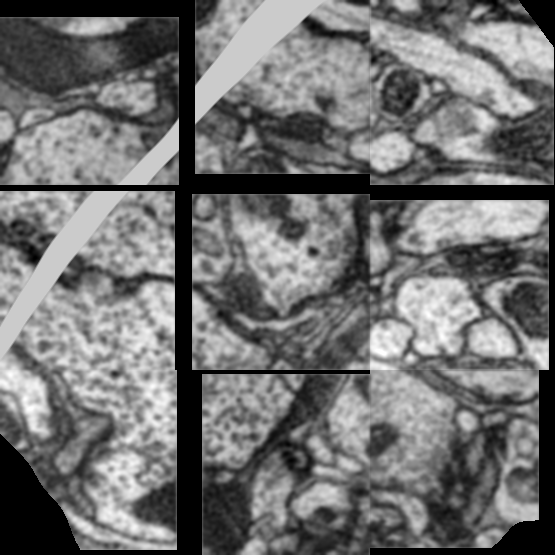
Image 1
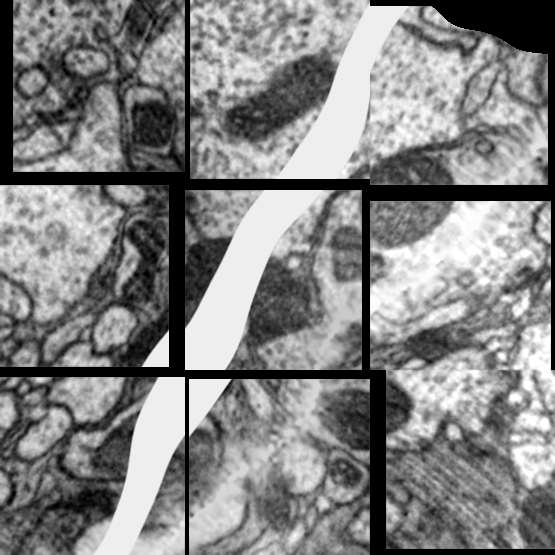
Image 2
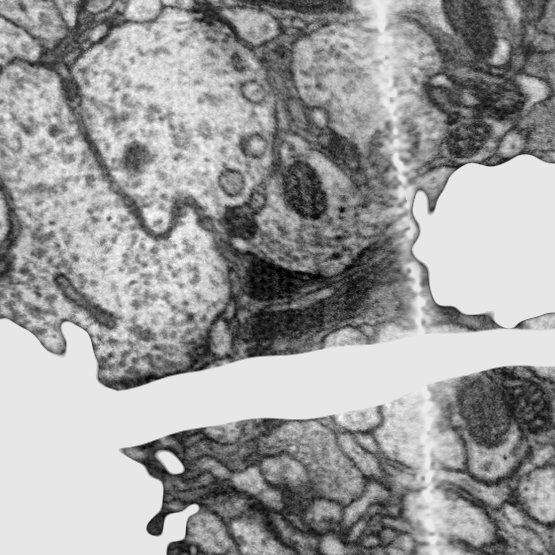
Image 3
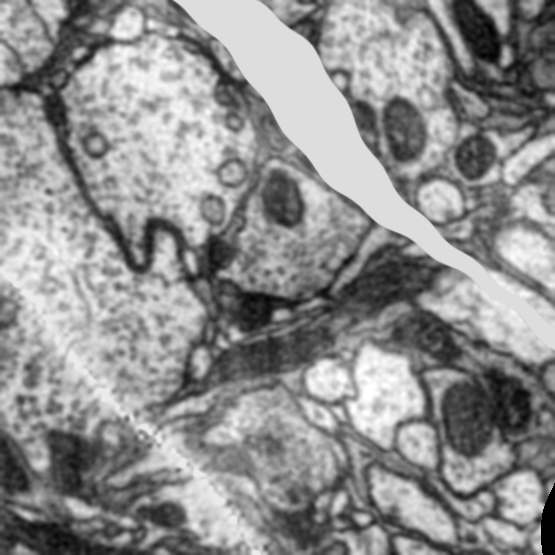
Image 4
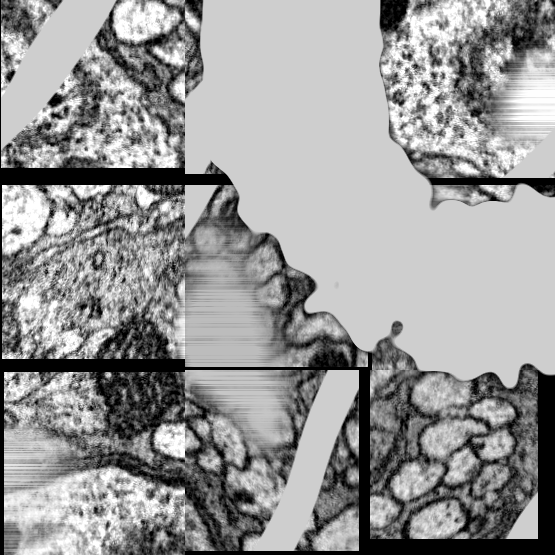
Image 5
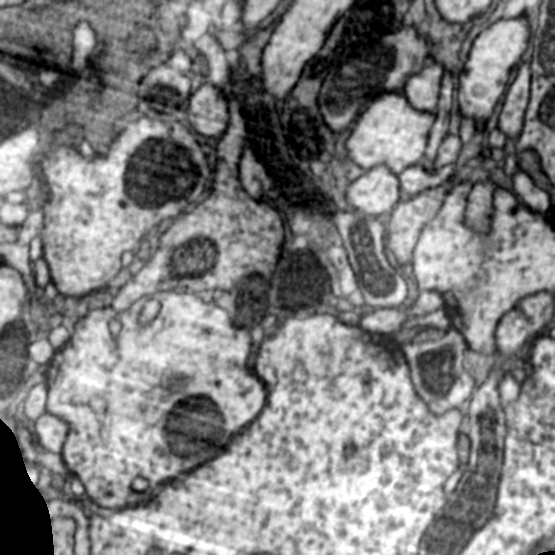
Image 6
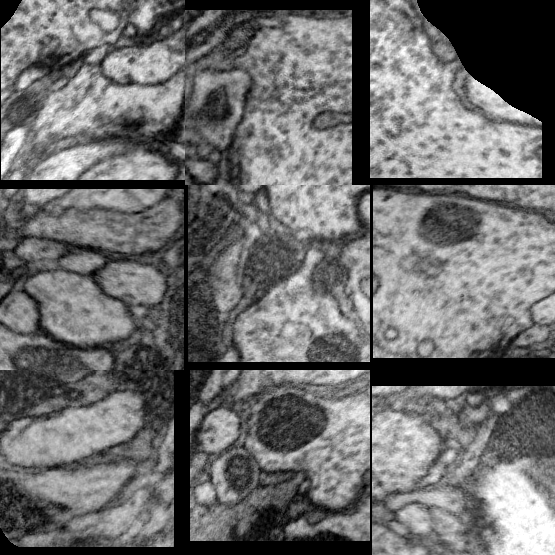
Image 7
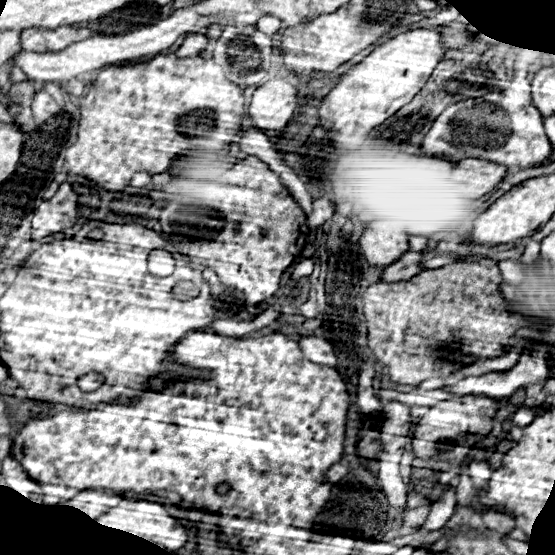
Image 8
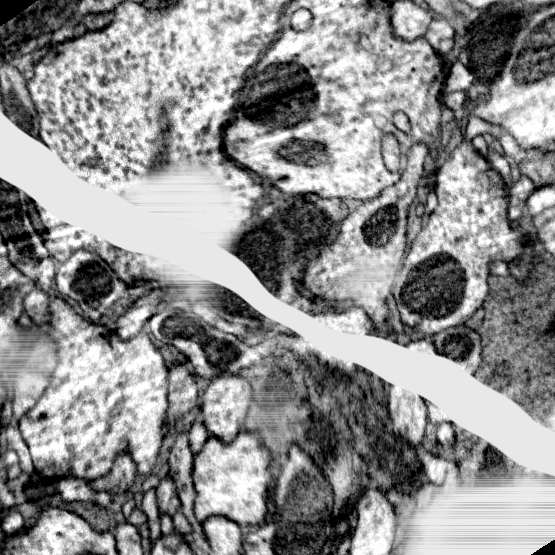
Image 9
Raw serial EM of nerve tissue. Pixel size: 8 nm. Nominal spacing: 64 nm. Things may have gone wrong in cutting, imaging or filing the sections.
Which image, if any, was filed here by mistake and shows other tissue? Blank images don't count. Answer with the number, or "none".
5

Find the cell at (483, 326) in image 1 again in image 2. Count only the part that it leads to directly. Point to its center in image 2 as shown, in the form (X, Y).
(39, 439)

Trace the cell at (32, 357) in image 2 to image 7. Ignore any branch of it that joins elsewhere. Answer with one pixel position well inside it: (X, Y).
(41, 248)

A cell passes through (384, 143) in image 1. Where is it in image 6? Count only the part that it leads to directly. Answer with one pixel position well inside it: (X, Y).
(208, 112)

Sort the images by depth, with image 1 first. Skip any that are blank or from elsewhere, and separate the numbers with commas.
1, 8, 4, 3, 7, 6, 9, 2

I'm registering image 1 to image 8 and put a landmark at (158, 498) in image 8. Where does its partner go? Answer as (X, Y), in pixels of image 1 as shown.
(47, 379)

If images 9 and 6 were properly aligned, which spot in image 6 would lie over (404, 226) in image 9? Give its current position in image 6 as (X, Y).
(169, 247)

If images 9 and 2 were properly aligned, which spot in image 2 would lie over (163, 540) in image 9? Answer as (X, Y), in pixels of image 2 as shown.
(16, 390)

